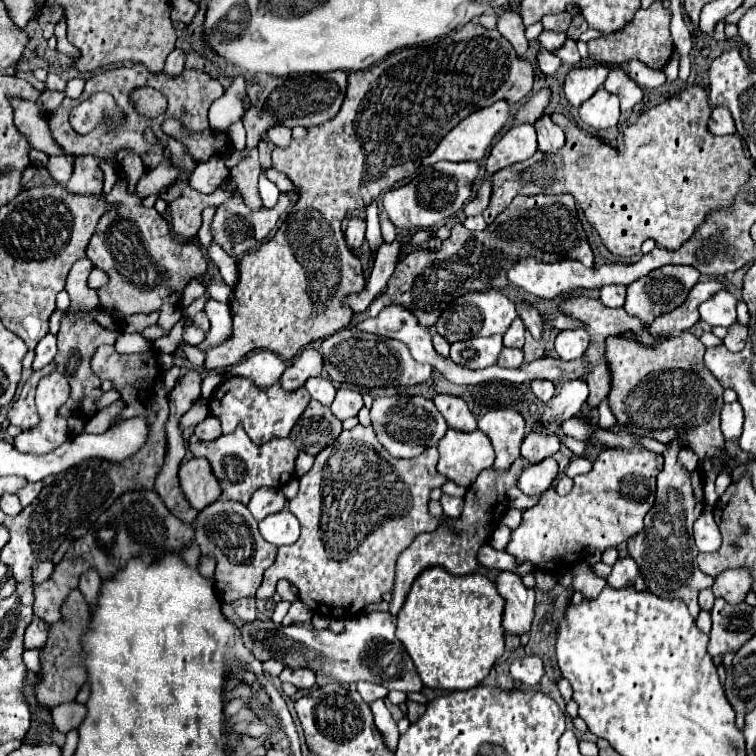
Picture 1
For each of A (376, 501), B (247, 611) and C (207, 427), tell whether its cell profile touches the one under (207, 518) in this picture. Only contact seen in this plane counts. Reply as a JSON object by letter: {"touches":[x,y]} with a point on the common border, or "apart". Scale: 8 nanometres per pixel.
{"A":{"touches":[265,572]},"B":{"touches":[243,597]},"C":"apart"}

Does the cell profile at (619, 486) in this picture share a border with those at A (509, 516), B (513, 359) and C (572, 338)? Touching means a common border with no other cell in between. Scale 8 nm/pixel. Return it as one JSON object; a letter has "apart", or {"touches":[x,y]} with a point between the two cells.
{"A":{"touches":[519,522]},"B":"apart","C":"apart"}

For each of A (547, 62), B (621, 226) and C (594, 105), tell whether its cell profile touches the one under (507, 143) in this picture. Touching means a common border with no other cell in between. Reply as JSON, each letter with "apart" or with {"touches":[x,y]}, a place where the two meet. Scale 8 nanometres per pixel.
{"A":"apart","B":{"touches":[514,163]},"C":"apart"}

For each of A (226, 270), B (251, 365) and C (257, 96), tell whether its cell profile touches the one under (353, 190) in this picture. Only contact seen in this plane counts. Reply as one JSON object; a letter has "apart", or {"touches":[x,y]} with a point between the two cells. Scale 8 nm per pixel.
{"A":{"touches":[237,273]},"B":{"touches":[271,351]},"C":{"touches":[339,108]}}

